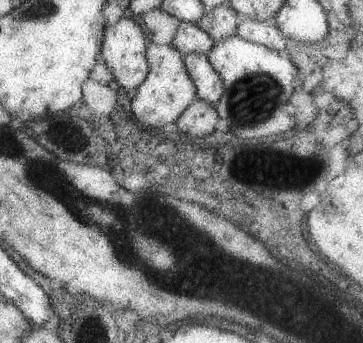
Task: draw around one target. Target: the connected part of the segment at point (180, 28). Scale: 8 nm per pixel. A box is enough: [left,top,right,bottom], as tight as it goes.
[170,21,214,56]

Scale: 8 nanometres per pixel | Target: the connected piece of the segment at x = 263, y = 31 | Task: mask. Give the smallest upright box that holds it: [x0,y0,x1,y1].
[235,17,286,53]

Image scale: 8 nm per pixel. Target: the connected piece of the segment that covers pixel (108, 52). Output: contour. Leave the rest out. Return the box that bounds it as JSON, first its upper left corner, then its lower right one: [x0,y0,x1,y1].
[101,15,147,91]

